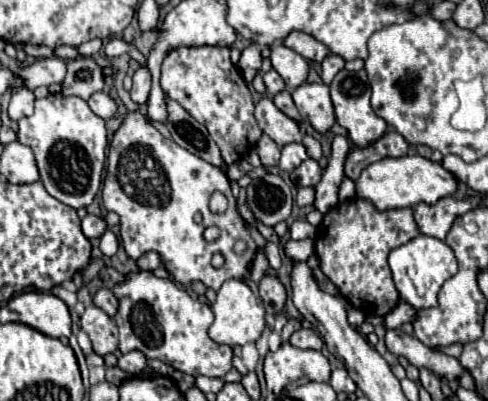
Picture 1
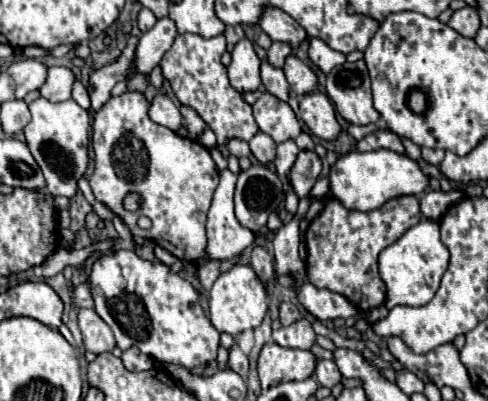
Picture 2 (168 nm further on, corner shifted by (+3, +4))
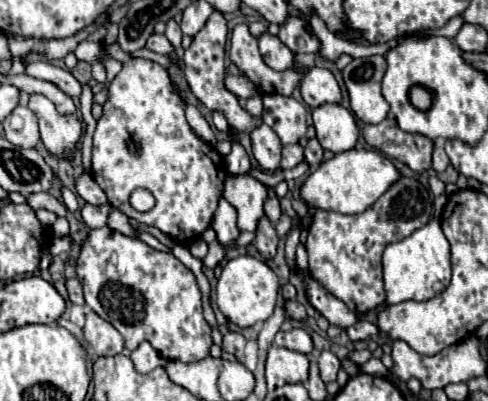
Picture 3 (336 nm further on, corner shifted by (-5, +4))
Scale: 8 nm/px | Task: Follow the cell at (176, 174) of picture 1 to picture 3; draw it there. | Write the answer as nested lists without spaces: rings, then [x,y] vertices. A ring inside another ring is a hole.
[[[102,40],[100,46],[104,56],[122,62],[122,70],[120,74],[114,76],[114,80],[108,86],[108,98],[102,104],[104,112],[94,130],[92,176],[98,182],[98,186],[104,190],[108,202],[120,212],[124,212],[126,216],[132,216],[142,224],[156,226],[158,230],[162,230],[164,234],[172,236],[178,242],[194,240],[194,236],[198,236],[212,224],[212,216],[220,200],[220,190],[224,190],[224,178],[220,178],[218,174],[220,172],[218,164],[222,164],[224,160],[214,146],[198,138],[188,126],[186,114],[184,114],[186,102],[182,98],[182,92],[172,84],[166,68],[146,58],[132,58],[132,54],[124,52],[118,46],[118,42],[104,44]],[[136,188],[144,188],[152,192],[156,204],[150,212],[136,212],[130,206],[130,194]]]

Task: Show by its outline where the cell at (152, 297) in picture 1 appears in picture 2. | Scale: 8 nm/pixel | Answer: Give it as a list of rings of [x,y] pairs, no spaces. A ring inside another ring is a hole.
[[[120,250],[114,256],[102,256],[94,262],[90,286],[96,302],[94,310],[112,328],[122,352],[138,346],[158,362],[184,368],[216,360],[220,332],[206,318],[198,292],[184,278],[168,272],[168,266],[162,262],[152,264],[132,250]]]

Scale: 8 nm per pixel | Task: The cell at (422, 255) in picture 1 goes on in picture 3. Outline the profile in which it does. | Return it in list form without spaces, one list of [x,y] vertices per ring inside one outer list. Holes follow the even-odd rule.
[[[430,220],[424,228],[412,232],[408,238],[388,244],[382,258],[386,304],[406,300],[430,300],[450,284],[450,244],[444,238],[438,220]]]

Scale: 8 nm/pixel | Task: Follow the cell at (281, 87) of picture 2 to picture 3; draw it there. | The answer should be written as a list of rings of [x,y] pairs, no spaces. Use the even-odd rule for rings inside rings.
[[[264,32],[260,38],[260,54],[264,62],[274,70],[286,70],[290,64],[294,64],[294,54],[284,46],[278,36],[272,36],[270,32]]]

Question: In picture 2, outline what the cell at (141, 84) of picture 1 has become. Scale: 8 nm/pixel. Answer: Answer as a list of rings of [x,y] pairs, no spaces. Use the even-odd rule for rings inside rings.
[[[160,18],[154,28],[144,32],[134,52],[134,72],[150,74],[160,64],[164,52],[172,46],[176,34],[176,26],[170,18]]]

